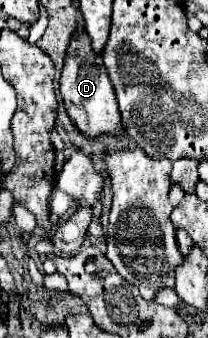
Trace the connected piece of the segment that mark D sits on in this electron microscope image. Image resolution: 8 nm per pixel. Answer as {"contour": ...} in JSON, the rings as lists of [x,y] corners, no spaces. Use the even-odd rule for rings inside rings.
{"contour":[[[75,28],[67,54],[65,54],[65,66],[61,72],[61,82],[59,90],[63,94],[63,102],[67,108],[67,114],[71,116],[73,124],[87,134],[89,138],[97,138],[99,134],[123,134],[121,128],[121,114],[117,108],[117,98],[113,84],[107,78],[107,70],[103,64],[101,54],[93,52],[91,48],[91,38],[87,36],[85,28]]]}

